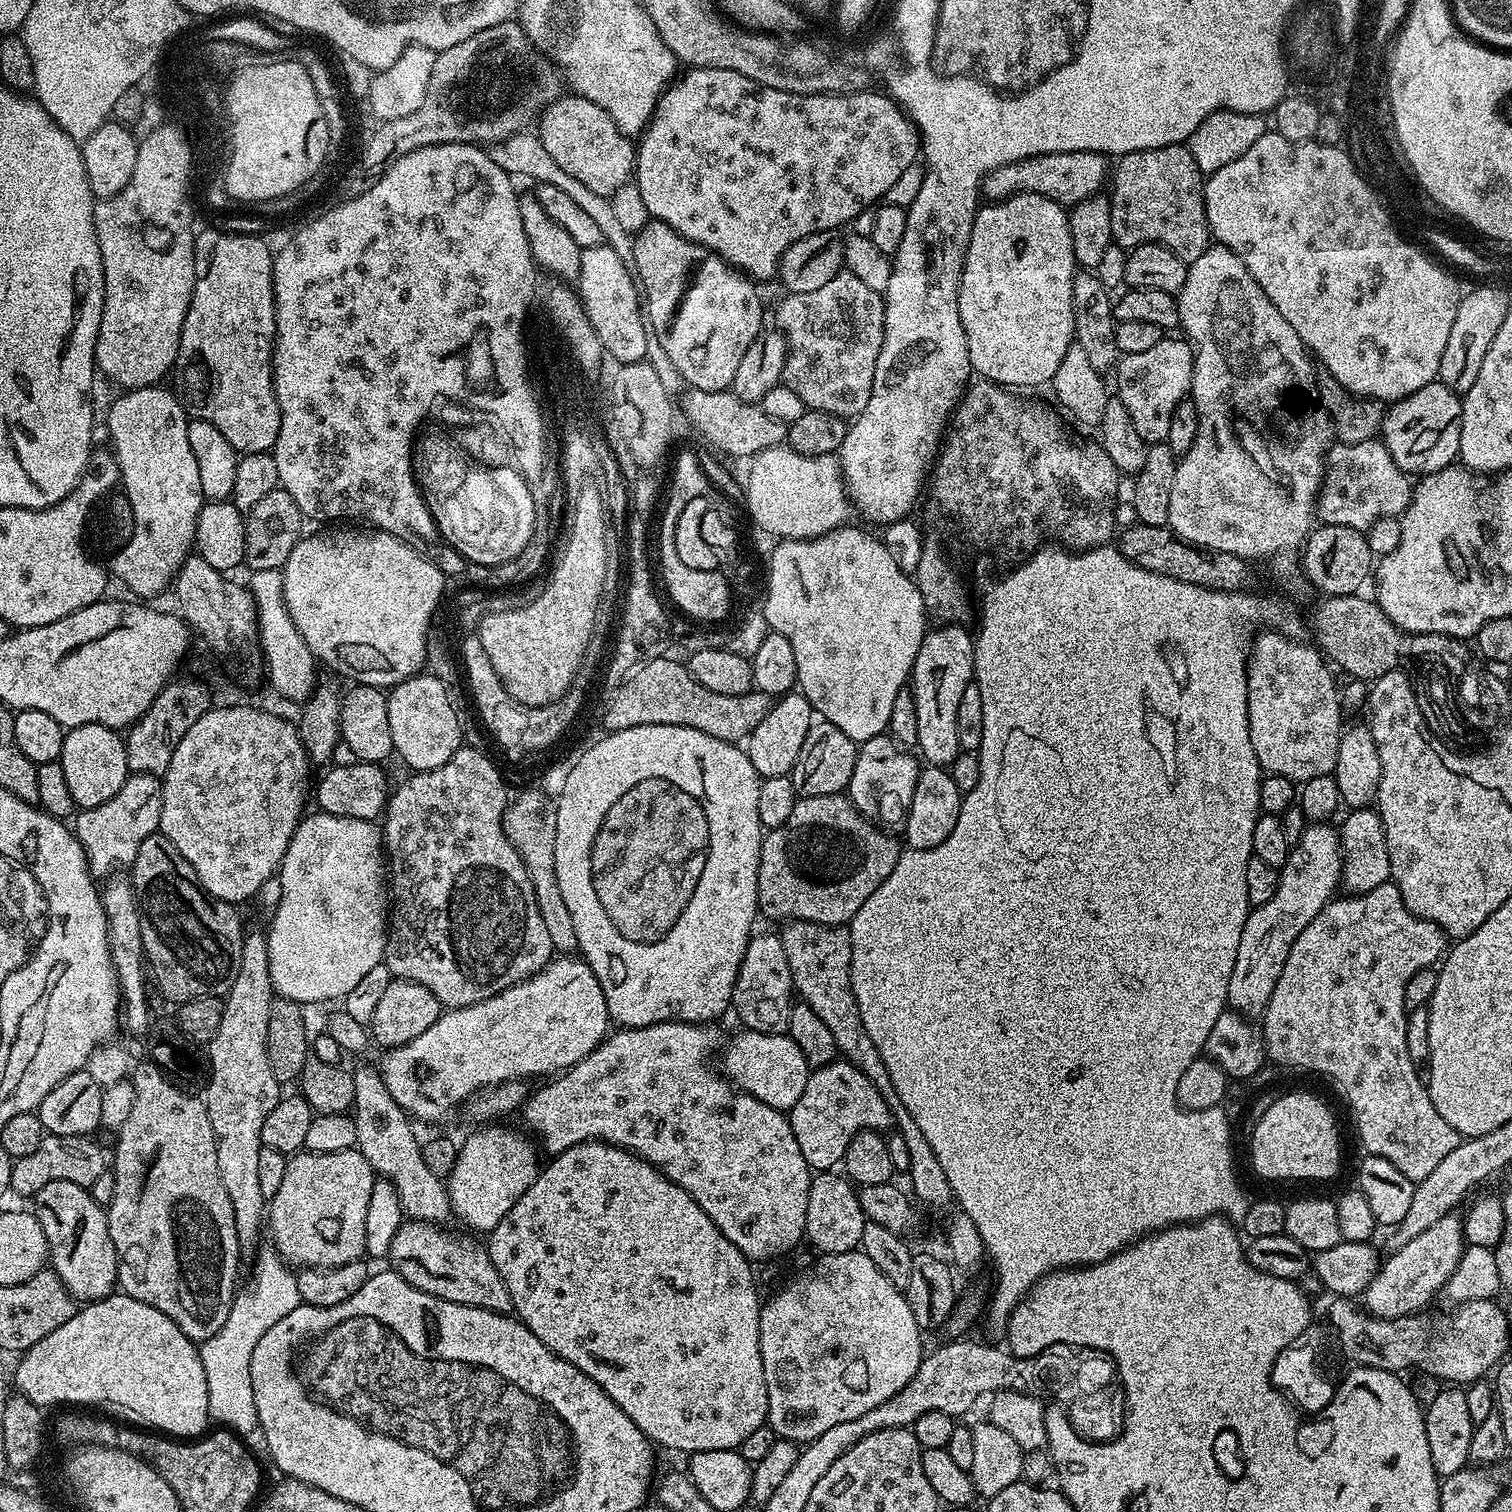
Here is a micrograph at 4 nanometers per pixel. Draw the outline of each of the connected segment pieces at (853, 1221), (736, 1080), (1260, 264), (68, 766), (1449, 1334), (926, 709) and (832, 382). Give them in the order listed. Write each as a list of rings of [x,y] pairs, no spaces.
[[[836,1170],[817,1172],[813,1175],[810,1194],[806,1202],[807,1243],[812,1243],[820,1254],[842,1254],[860,1248],[865,1226],[864,1211],[860,1205],[860,1193],[847,1176]]]
[[[740,1030],[729,1042],[728,1053],[724,1056],[724,1068],[727,1079],[741,1092],[749,1092],[758,1098],[758,1102],[766,1102],[766,1106],[781,1110],[791,1110],[794,1102],[802,1098],[802,1090],[806,1090],[810,1071],[802,1050],[792,1041],[791,1036],[747,1030]]]
[[[1266,130],[1260,135],[1258,142],[1254,142],[1254,146],[1246,150],[1246,154],[1234,158],[1232,162],[1226,162],[1217,172],[1211,173],[1205,179],[1204,205],[1211,239],[1219,247],[1229,248],[1234,254],[1238,254],[1238,258],[1242,258],[1242,262],[1246,262],[1246,270],[1250,270],[1254,282],[1262,286],[1266,298],[1274,302],[1278,314],[1282,314],[1282,318],[1286,318],[1286,322],[1290,322],[1290,326],[1298,330],[1298,338],[1302,338],[1305,348],[1319,363],[1321,360],[1322,368],[1334,378],[1338,378],[1338,382],[1342,382],[1346,390],[1369,400],[1395,402],[1414,394],[1414,390],[1422,390],[1422,386],[1433,383],[1439,377],[1442,350],[1446,350],[1450,330],[1454,327],[1462,288],[1456,285],[1455,278],[1446,269],[1439,268],[1426,253],[1416,249],[1419,247],[1415,243],[1409,242],[1401,235],[1397,225],[1390,219],[1389,209],[1382,203],[1373,185],[1361,175],[1355,161],[1343,147],[1317,142],[1292,144],[1286,138],[1282,138],[1280,132]]]
[[[87,724],[65,731],[62,742],[62,754],[59,764],[62,774],[66,774],[66,783],[70,786],[70,794],[74,794],[77,809],[83,810],[102,806],[129,778],[126,762],[125,737],[117,729],[107,728],[105,724]]]
[[[1337,1296],[1331,1302],[1328,1320],[1336,1331],[1336,1340],[1341,1350],[1350,1359],[1356,1360],[1352,1362],[1360,1366],[1375,1366],[1400,1374],[1405,1371],[1403,1368],[1412,1368],[1417,1364],[1430,1375],[1444,1380],[1440,1382],[1467,1386],[1487,1377],[1507,1357],[1504,1355],[1508,1352],[1508,1320],[1492,1300],[1463,1301],[1459,1305],[1461,1308],[1437,1328],[1424,1314],[1380,1320],[1361,1310],[1355,1299]]]
[[[944,622],[933,630],[925,631],[924,641],[918,650],[918,658],[912,667],[910,687],[914,694],[914,706],[918,710],[918,738],[915,747],[920,748],[919,755],[924,755],[923,763],[928,766],[951,766],[962,749],[958,742],[958,701],[966,691],[968,684],[973,683],[976,667],[976,645],[973,633],[967,632],[964,626],[956,622]]]
[[[842,270],[834,278],[830,278],[830,282],[826,282],[826,286],[821,286],[818,290],[809,290],[807,294],[788,292],[785,297],[785,300],[776,308],[775,324],[775,327],[784,333],[784,338],[788,342],[788,357],[784,363],[783,383],[790,390],[794,390],[794,394],[798,394],[798,398],[802,398],[805,409],[813,412],[828,412],[831,416],[842,416],[845,418],[859,416],[862,410],[866,410],[866,402],[870,402],[872,397],[872,391],[874,390],[874,366],[878,366],[878,354],[882,354],[882,342],[884,341],[883,295],[870,290],[870,286],[866,286],[866,282],[862,282],[862,278],[858,278],[852,272]]]

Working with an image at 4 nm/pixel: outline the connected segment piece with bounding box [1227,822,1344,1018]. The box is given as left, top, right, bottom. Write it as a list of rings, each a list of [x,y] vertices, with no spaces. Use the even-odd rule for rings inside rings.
[[[1328,822],[1309,823],[1298,842],[1291,845],[1286,862],[1279,869],[1278,890],[1274,890],[1274,898],[1252,908],[1246,926],[1242,926],[1242,942],[1238,942],[1238,958],[1234,958],[1234,974],[1230,974],[1228,987],[1227,1007],[1231,1011],[1252,1018],[1263,1013],[1270,1002],[1270,994],[1274,994],[1278,974],[1282,974],[1282,966],[1286,966],[1286,954],[1290,954],[1294,938],[1298,938],[1298,934],[1302,934],[1302,930],[1318,918],[1328,901],[1337,895],[1343,865],[1339,831]]]

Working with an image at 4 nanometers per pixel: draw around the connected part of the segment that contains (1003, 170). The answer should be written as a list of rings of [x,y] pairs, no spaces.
[[[1041,152],[1038,156],[1031,156],[989,172],[982,181],[982,192],[992,202],[1005,200],[1006,197],[1019,192],[1033,192],[1034,194],[1042,194],[1051,200],[1056,200],[1059,204],[1071,206],[1097,195],[1103,189],[1100,188],[1103,184],[1105,187],[1110,176],[1110,164],[1107,164],[1107,162],[1109,163],[1099,152]]]

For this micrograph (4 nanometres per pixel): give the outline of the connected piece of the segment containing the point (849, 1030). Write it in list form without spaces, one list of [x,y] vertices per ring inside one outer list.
[[[789,920],[779,929],[782,950],[786,950],[786,958],[790,962],[790,974],[795,995],[807,1004],[823,1024],[828,1027],[836,1043],[836,1051],[849,1064],[854,1065],[876,1089],[882,1094],[886,1106],[892,1112],[895,1131],[906,1138],[906,1151],[910,1153],[910,1166],[906,1179],[912,1183],[910,1192],[917,1201],[929,1204],[932,1208],[953,1207],[954,1197],[950,1190],[950,1182],[946,1182],[946,1173],[938,1163],[934,1150],[930,1150],[930,1142],[918,1130],[918,1122],[910,1118],[906,1106],[902,1106],[902,1098],[898,1098],[898,1090],[894,1090],[894,1082],[890,1082],[890,1070],[886,1070],[886,1062],[882,1062],[882,1054],[870,1042],[870,1034],[862,1026],[862,1014],[858,1010],[858,1002],[852,989],[852,934],[847,927],[806,922],[805,920]]]

